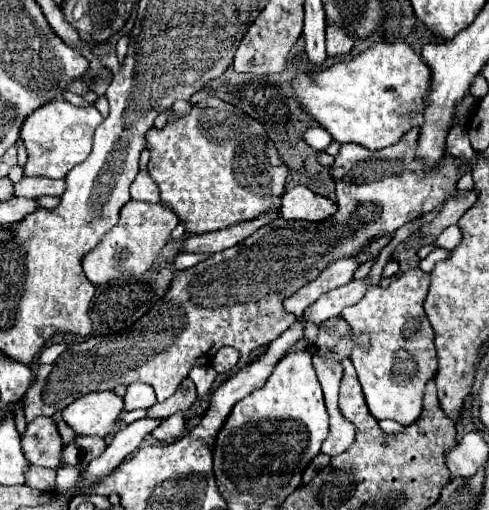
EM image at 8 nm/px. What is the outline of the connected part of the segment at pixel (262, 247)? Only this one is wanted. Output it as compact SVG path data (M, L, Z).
M410 129L404 135L404 139L400 139L396 145L390 145L380 151L362 149L360 145L354 143L342 145L332 165L332 177L336 181L338 213L330 221L306 223L306 221L274 219L272 223L260 227L254 235L250 235L236 247L230 247L228 251L220 251L210 259L182 271L172 281L168 295L160 303L156 303L152 311L148 311L148 315L140 319L140 323L134 323L128 329L128 333L110 335L110 337L98 337L98 335L90 337L88 341L72 345L52 365L40 365L36 373L36 383L28 389L28 393L22 399L26 421L30 423L40 415L50 417L56 411L66 409L80 395L92 391L108 391L108 389L112 391L120 383L134 383L134 381L150 383L156 391L158 401L166 401L176 391L180 381L188 377L188 371L194 365L208 365L208 359L212 359L220 347L228 347L228 345L236 347L240 351L240 361L246 361L250 351L262 345L270 345L280 333L284 333L296 321L296 317L280 317L282 299L290 297L302 285L316 279L320 271L328 267L328 263L356 255L372 239L380 235L394 235L394 231L400 229L404 223L444 203L448 193L456 187L458 179L464 173L472 171L472 163L468 161L464 161L462 165L456 165L452 161L450 167L450 159L446 159L446 163L438 163L432 169L420 165L416 161L418 135L420 129Z

